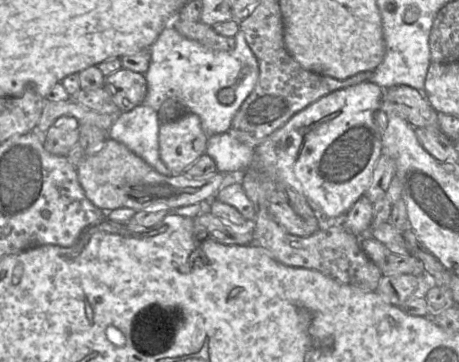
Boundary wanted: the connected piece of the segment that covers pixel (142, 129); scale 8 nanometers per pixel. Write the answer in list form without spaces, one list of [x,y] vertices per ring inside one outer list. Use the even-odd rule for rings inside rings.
[[[141,104],[119,114],[107,135],[108,138],[124,144],[160,174],[176,176],[165,166],[159,155],[160,124],[157,112]]]

